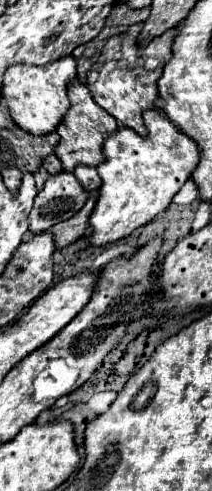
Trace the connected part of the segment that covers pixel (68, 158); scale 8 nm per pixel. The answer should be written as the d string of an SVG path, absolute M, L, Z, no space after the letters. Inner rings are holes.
M78 79L70 81L68 99L70 99L70 111L66 113L64 121L58 127L60 143L58 143L54 153L62 161L64 171L74 171L76 165L98 167L102 163L102 141L106 137L110 137L112 131L118 129L118 121L114 121L114 117L110 117L102 107L98 107L94 103L92 95L88 93L88 89Z

